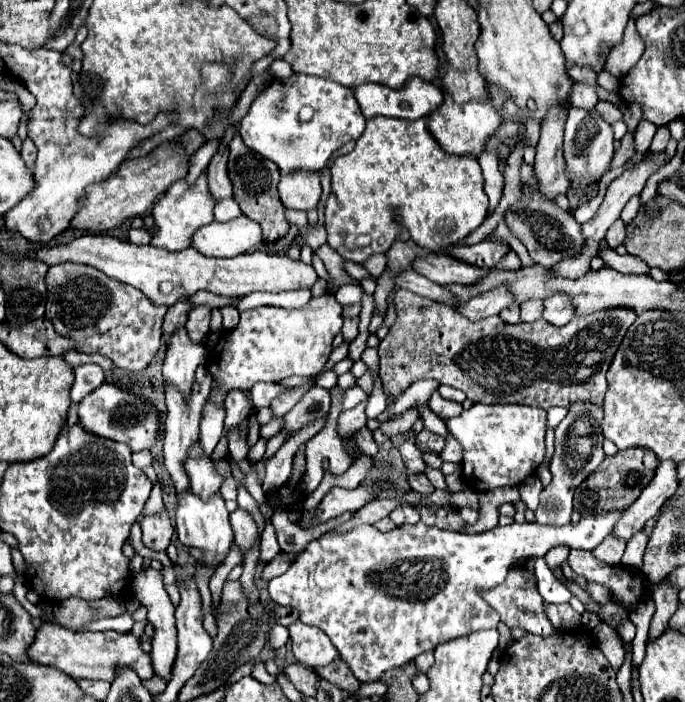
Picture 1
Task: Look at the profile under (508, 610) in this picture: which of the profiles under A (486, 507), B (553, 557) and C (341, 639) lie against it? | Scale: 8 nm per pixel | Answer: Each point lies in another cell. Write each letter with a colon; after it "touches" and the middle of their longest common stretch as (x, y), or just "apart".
A: apart
B: apart
C: touches (488, 602)

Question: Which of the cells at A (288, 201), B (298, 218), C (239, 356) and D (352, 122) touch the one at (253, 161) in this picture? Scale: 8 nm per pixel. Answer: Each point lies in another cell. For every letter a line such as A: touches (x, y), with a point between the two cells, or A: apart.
A: touches (278, 193)
B: touches (286, 218)
C: apart
D: touches (259, 153)

